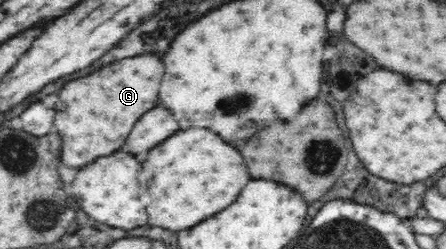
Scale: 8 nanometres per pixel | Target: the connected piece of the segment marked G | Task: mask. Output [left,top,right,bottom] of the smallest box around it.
[56,56,162,168]

